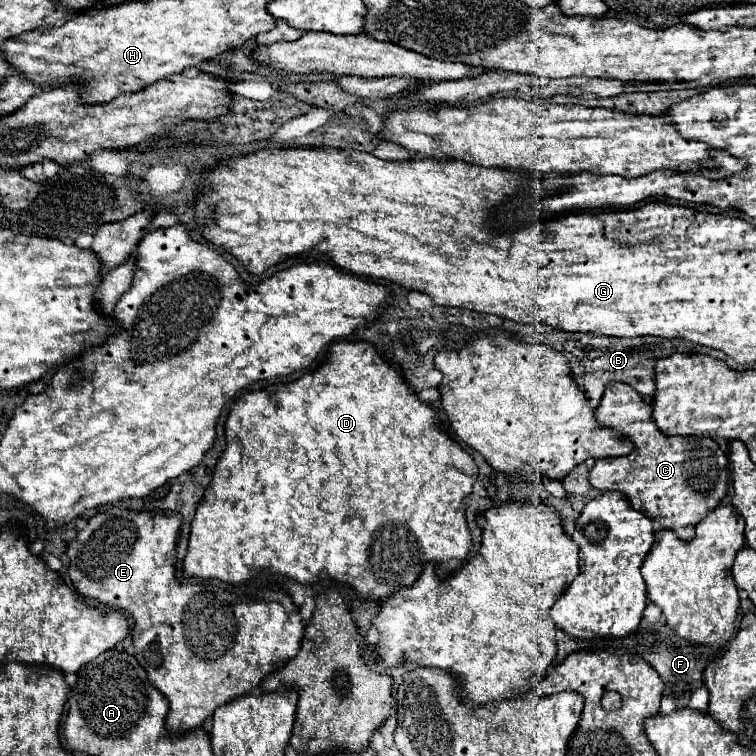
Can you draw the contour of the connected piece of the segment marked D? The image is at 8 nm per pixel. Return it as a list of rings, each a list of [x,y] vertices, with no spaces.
[[[338,341],[330,347],[328,359],[316,371],[310,371],[286,385],[270,385],[262,391],[244,393],[228,413],[226,431],[228,445],[216,463],[214,479],[208,485],[192,519],[188,553],[184,557],[184,573],[188,577],[214,577],[238,585],[254,575],[252,569],[272,569],[274,573],[284,573],[302,585],[312,585],[318,583],[320,577],[328,577],[348,583],[362,597],[386,599],[394,591],[410,587],[424,569],[424,563],[436,563],[439,577],[444,578],[454,569],[454,559],[467,559],[472,549],[472,539],[464,511],[472,493],[472,485],[478,479],[478,469],[472,457],[440,429],[438,411],[430,403],[418,399],[418,395],[404,383],[404,379],[378,355],[372,343]]]

